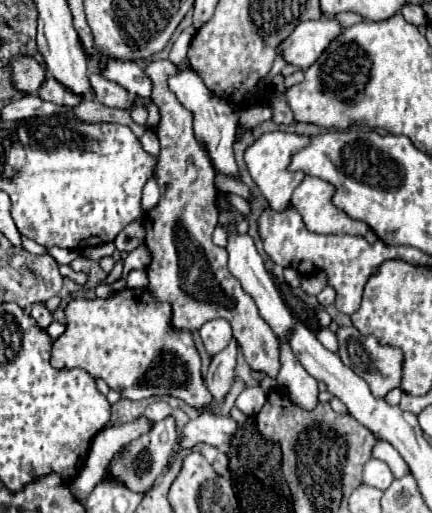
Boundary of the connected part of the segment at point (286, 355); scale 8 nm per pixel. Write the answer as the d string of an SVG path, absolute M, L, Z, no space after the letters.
M287 332L285 338L279 340L279 350L281 350L281 370L277 374L277 386L299 406L305 410L313 410L317 404L317 380L295 360L295 354L291 352L289 336L293 334Z

